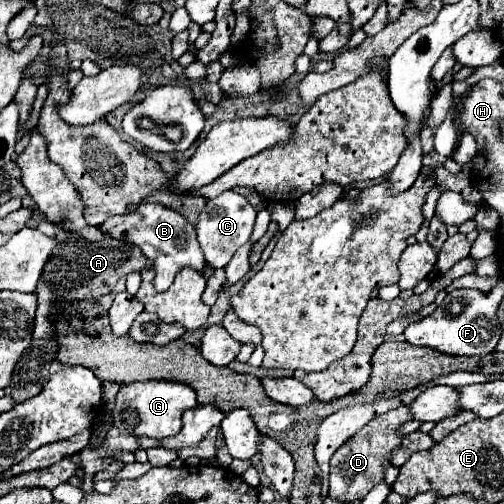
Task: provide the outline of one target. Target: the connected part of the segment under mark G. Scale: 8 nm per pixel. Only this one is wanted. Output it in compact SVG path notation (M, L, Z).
M148 380L148 382L134 382L130 386L122 386L116 404L112 410L112 424L120 430L120 434L132 436L150 436L150 438L166 438L176 436L182 430L182 414L186 410L198 408L196 392L182 382L170 380Z

